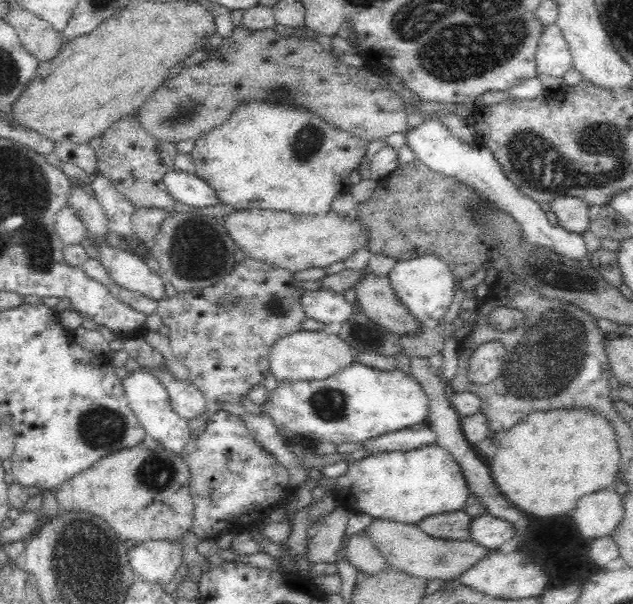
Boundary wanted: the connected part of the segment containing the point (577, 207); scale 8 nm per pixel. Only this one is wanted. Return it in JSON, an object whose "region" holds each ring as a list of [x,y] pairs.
{"region":[[[559,196],[550,203],[550,209],[556,215],[559,227],[571,233],[583,234],[588,231],[589,207],[585,200],[569,196]]]}

